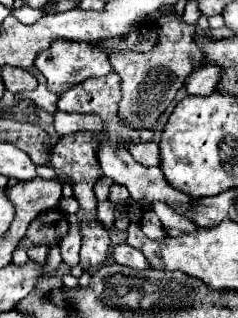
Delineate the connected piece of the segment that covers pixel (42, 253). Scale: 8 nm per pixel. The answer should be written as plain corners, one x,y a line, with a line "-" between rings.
34,246
34,248
30,248
28,250
28,258
42,266
46,262
46,258
48,258
48,246

